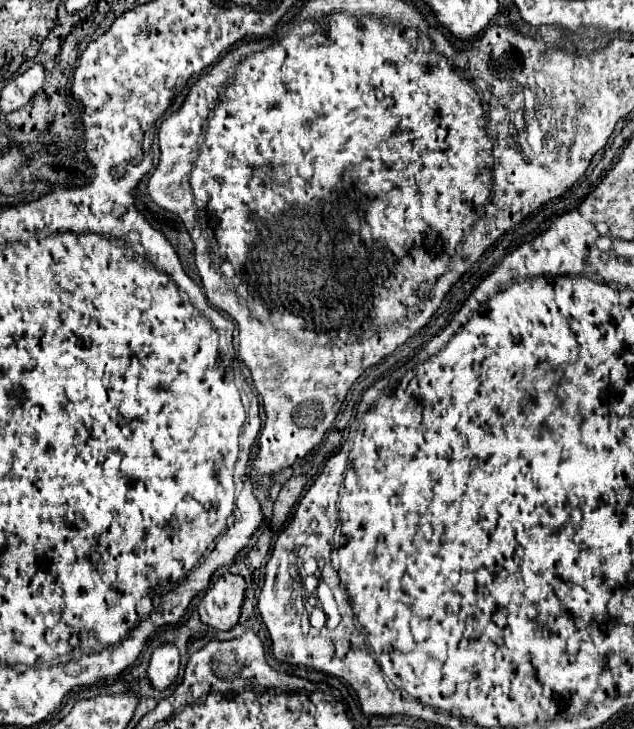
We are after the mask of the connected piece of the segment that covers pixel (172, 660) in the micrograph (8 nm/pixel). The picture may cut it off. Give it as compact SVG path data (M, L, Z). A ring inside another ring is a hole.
M164 644L162 648L154 650L148 666L150 686L154 690L166 690L168 686L172 686L178 676L178 666L180 666L180 656L176 646Z

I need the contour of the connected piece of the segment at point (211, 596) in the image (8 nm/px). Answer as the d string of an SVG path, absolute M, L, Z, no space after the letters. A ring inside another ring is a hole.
M224 572L198 604L200 620L222 632L232 630L240 620L244 594L246 580L240 574Z

